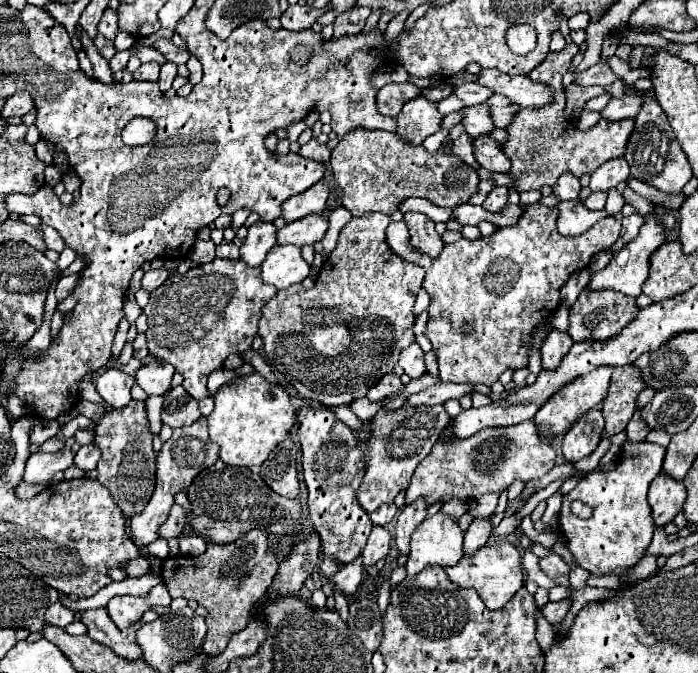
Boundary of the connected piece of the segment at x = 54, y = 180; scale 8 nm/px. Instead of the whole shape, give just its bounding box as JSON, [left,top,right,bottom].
[44,165,63,187]

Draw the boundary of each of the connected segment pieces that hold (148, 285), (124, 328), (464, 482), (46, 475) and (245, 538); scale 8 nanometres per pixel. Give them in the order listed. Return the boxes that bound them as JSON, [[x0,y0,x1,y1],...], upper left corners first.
[[142,267,168,291],[98,319,128,375],[406,421,556,505],[24,449,72,485],[162,529,278,657]]

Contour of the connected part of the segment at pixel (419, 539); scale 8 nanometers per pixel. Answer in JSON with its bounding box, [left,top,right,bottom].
[406,513,464,577]

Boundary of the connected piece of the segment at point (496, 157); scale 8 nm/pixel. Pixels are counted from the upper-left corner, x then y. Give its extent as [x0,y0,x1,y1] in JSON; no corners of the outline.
[474,137,510,173]

